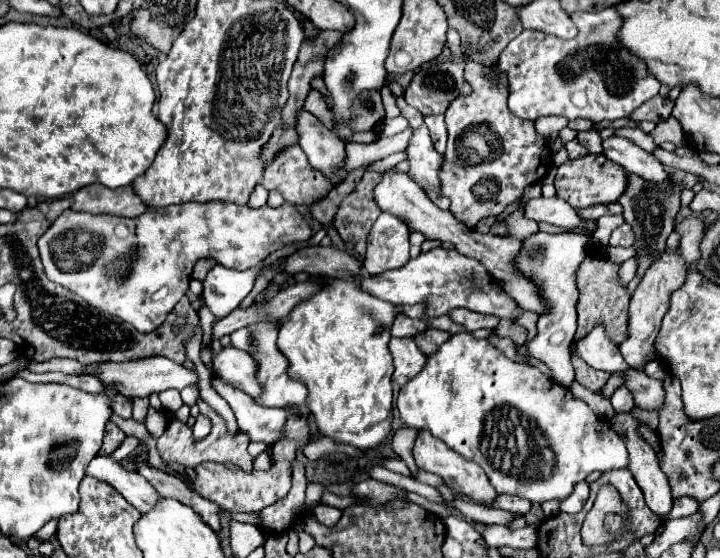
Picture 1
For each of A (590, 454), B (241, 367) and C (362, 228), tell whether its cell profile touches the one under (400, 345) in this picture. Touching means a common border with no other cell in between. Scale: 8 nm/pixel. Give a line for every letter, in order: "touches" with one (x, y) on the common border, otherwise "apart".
A: touches (417, 374)
B: apart
C: apart

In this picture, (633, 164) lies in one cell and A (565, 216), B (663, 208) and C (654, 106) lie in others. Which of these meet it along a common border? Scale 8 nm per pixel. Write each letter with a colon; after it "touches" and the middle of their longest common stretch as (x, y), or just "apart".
A: apart
B: touches (645, 178)
C: apart

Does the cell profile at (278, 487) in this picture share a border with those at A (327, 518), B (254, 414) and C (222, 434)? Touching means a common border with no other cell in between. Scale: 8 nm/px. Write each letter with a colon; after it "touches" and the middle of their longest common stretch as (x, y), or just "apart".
A: apart
B: touches (283, 433)
C: touches (225, 462)

